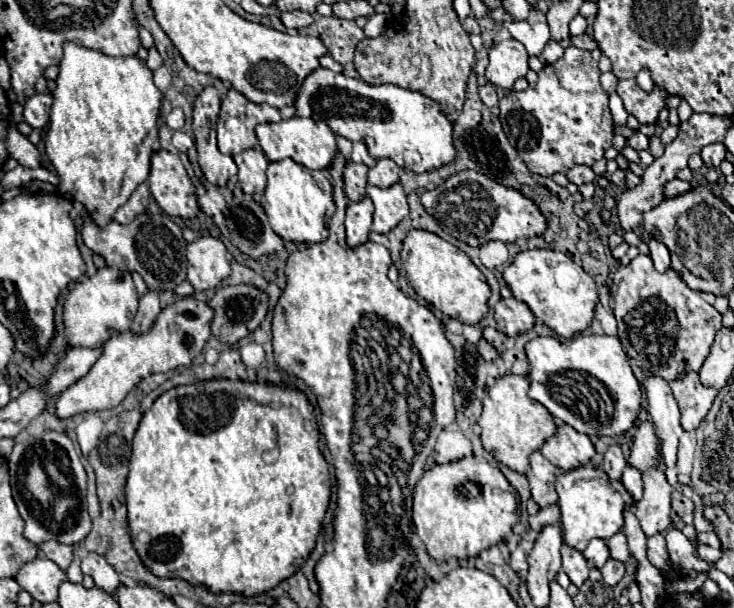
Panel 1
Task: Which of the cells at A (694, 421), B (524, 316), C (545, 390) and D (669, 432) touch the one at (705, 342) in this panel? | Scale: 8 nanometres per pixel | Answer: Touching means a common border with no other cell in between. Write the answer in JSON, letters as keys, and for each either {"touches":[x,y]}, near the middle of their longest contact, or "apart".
{"A":{"touches":[683,374]},"B":"apart","C":{"touches":[621,344]},"D":{"touches":[657,375]}}

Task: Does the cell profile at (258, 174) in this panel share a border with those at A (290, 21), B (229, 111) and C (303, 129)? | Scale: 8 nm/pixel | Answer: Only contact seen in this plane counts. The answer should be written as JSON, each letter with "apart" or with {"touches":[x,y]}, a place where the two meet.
{"A":"apart","B":{"touches":[246,149]},"C":{"touches":[263,152]}}

